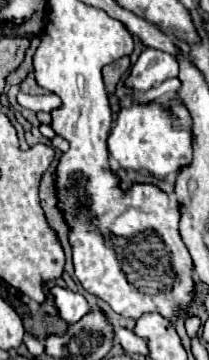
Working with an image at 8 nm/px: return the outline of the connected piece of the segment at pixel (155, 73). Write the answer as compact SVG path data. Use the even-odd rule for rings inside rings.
M145 48L137 60L137 64L131 68L131 76L127 78L127 84L133 90L149 90L153 84L161 84L167 78L173 78L179 74L179 62L173 54Z

